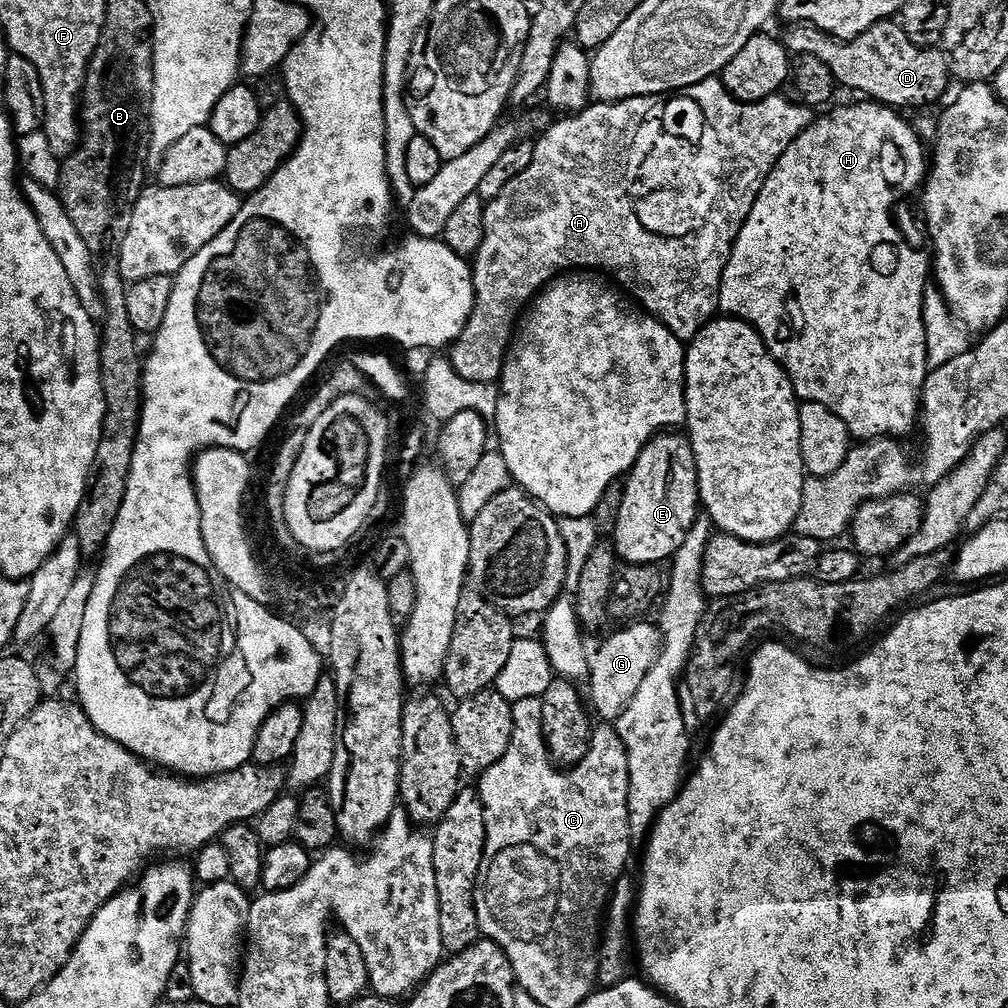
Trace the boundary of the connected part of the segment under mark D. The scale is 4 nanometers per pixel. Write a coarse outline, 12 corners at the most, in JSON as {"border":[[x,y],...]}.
{"border":[[895,19],[852,40],[813,24],[785,27],[841,89],[889,108],[932,104],[948,88],[939,47]]}

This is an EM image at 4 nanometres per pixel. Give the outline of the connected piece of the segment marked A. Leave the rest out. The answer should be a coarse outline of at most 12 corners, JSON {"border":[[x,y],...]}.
{"border":[[592,102],[484,205],[454,371],[607,274],[681,342],[813,109]]}

